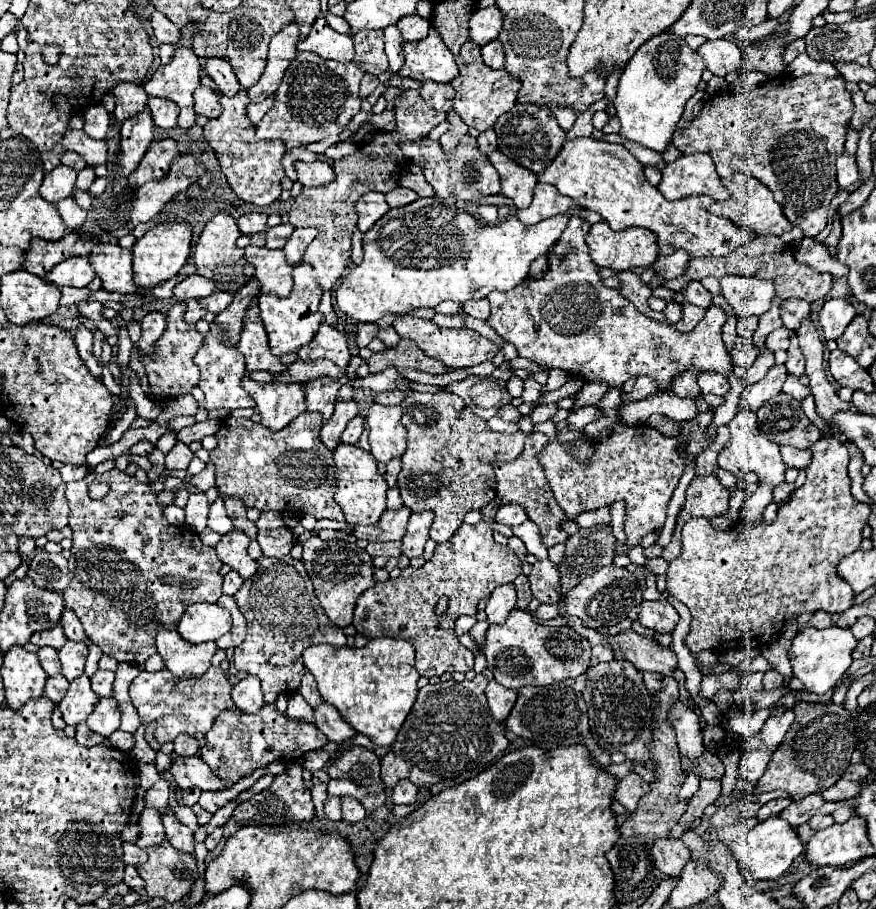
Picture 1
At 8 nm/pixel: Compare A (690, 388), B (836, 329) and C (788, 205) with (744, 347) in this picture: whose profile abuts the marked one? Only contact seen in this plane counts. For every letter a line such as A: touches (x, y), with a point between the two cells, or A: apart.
A: apart
B: apart
C: apart

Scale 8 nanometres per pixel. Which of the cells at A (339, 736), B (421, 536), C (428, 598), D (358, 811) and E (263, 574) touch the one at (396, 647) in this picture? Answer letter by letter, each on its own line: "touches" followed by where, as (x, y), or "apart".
A: touches (341, 716)
B: apart
C: touches (406, 640)
D: apart
E: touches (317, 644)

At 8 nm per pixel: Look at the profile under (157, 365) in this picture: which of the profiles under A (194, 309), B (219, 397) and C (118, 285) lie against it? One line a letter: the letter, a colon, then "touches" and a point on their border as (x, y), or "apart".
A: touches (184, 315)
B: touches (196, 364)
C: apart

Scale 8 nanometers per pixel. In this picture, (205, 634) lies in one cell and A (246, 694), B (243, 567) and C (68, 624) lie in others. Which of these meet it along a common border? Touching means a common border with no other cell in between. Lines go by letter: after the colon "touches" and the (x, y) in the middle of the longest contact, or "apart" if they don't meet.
A: apart
B: apart
C: apart

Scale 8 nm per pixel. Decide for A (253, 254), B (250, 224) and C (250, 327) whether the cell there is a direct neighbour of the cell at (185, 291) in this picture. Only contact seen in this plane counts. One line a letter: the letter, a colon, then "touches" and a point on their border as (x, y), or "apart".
A: apart
B: apart
C: apart

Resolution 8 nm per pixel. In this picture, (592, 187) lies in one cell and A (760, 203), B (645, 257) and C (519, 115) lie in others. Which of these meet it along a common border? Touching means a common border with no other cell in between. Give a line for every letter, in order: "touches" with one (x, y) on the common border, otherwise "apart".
A: touches (731, 220)
B: touches (635, 226)
C: touches (553, 160)

